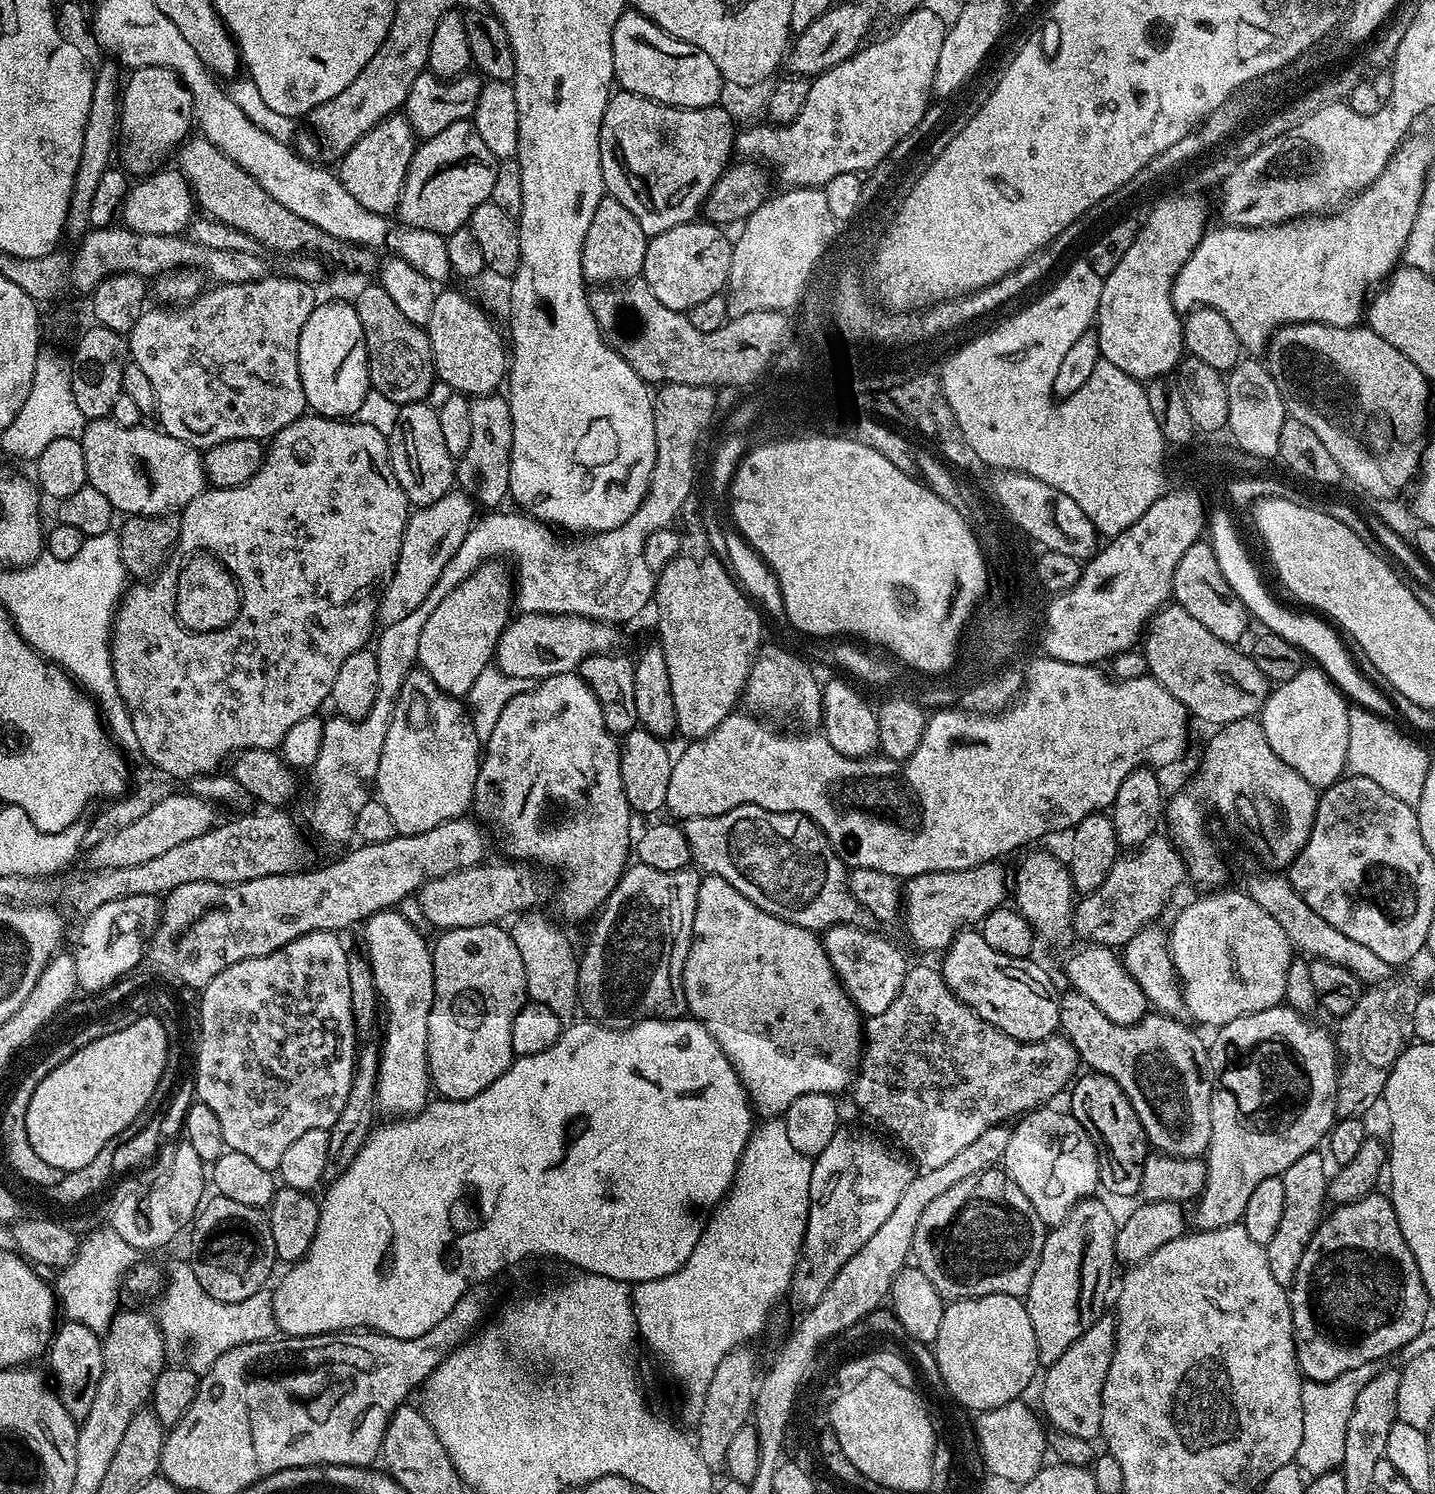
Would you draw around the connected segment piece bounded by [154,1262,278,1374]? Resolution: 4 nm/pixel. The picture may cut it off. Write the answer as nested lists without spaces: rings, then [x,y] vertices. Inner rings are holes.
[[[186,1262],[173,1266],[172,1281],[165,1286],[164,1297],[154,1308],[154,1315],[164,1336],[165,1353],[176,1359],[173,1361],[186,1361],[186,1367],[197,1374],[207,1372],[218,1358],[222,1358],[222,1354],[226,1354],[226,1350],[250,1342],[271,1340],[278,1332],[271,1291],[255,1292],[250,1294],[250,1298],[242,1298],[242,1302],[218,1302],[202,1290],[198,1278],[194,1278],[194,1270]]]

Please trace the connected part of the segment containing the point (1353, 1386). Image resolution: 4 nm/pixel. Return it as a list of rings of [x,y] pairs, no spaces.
[[[1379,1361],[1356,1366],[1338,1378],[1316,1383],[1304,1381],[1302,1388],[1302,1441],[1294,1462],[1308,1476],[1320,1476],[1339,1467],[1345,1456],[1346,1425],[1358,1392],[1382,1371]]]

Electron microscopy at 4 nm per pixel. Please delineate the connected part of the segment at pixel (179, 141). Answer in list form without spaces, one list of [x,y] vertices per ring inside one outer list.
[[[162,66],[137,68],[129,76],[132,77],[129,80],[127,77],[120,98],[118,132],[122,143],[118,156],[124,159],[122,168],[125,173],[143,178],[161,167],[160,159],[168,151],[180,148],[189,139],[194,128],[192,95],[176,73]]]

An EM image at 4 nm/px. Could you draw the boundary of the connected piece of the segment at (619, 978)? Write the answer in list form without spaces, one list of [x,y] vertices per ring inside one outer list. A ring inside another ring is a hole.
[[[636,862],[631,866],[625,867],[620,876],[618,886],[608,895],[604,901],[604,907],[600,909],[595,917],[596,925],[592,928],[592,933],[588,936],[588,945],[581,951],[578,956],[578,982],[576,983],[576,994],[578,997],[579,1007],[583,1015],[593,1022],[635,1022],[637,1020],[675,1020],[683,1017],[686,1012],[684,1002],[684,963],[686,962],[686,949],[692,941],[692,927],[694,926],[694,910],[698,902],[698,886],[702,879],[699,871],[691,867],[682,870],[653,870],[651,866]]]

